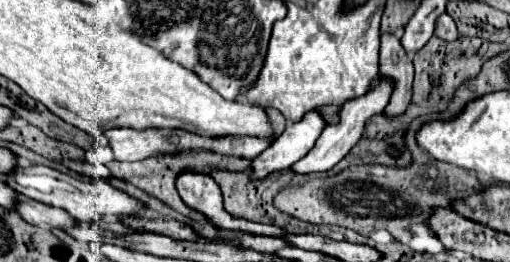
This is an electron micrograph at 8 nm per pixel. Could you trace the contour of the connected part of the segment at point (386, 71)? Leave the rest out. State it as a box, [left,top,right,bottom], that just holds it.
[381,35,413,117]

